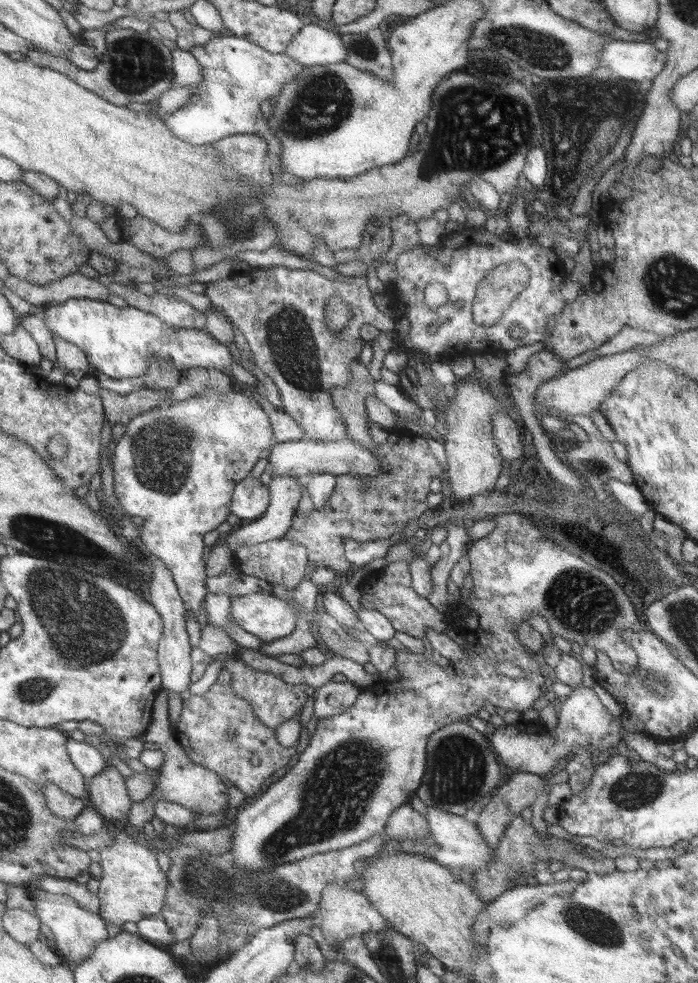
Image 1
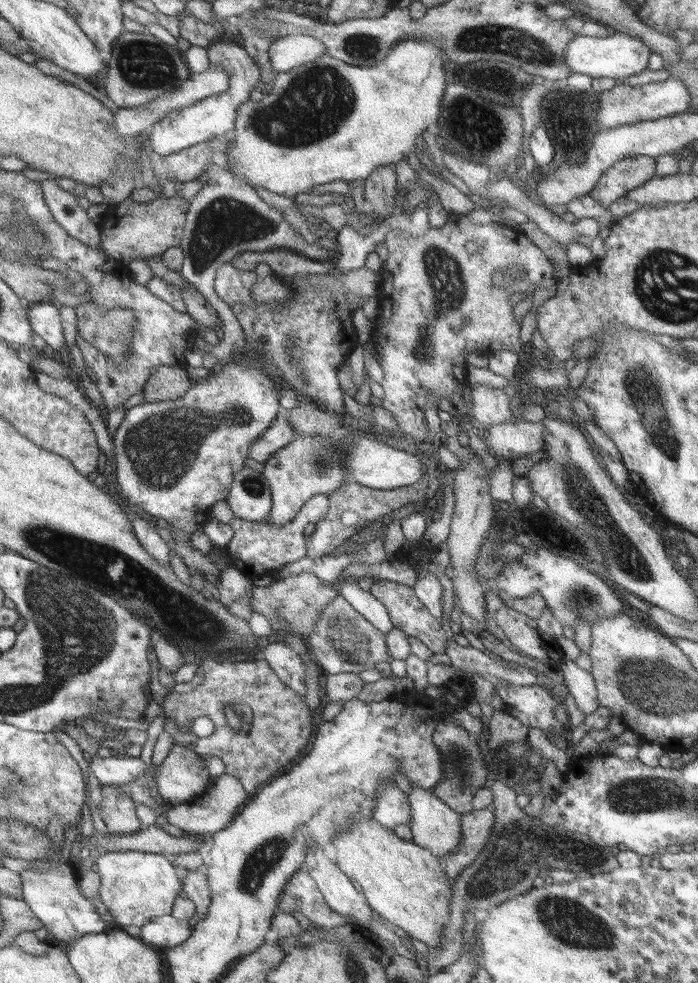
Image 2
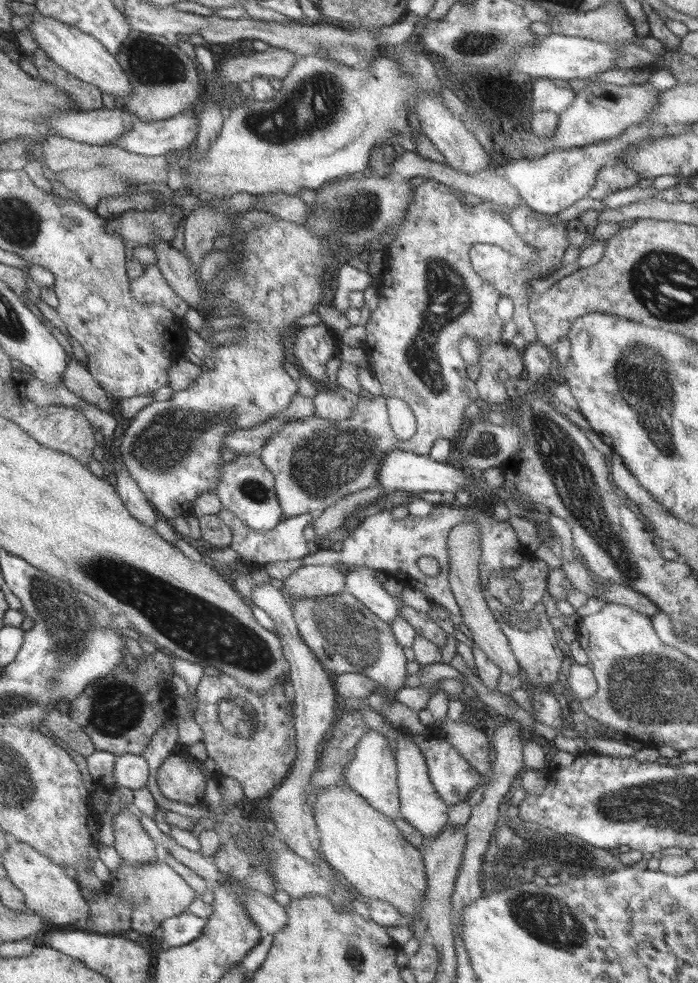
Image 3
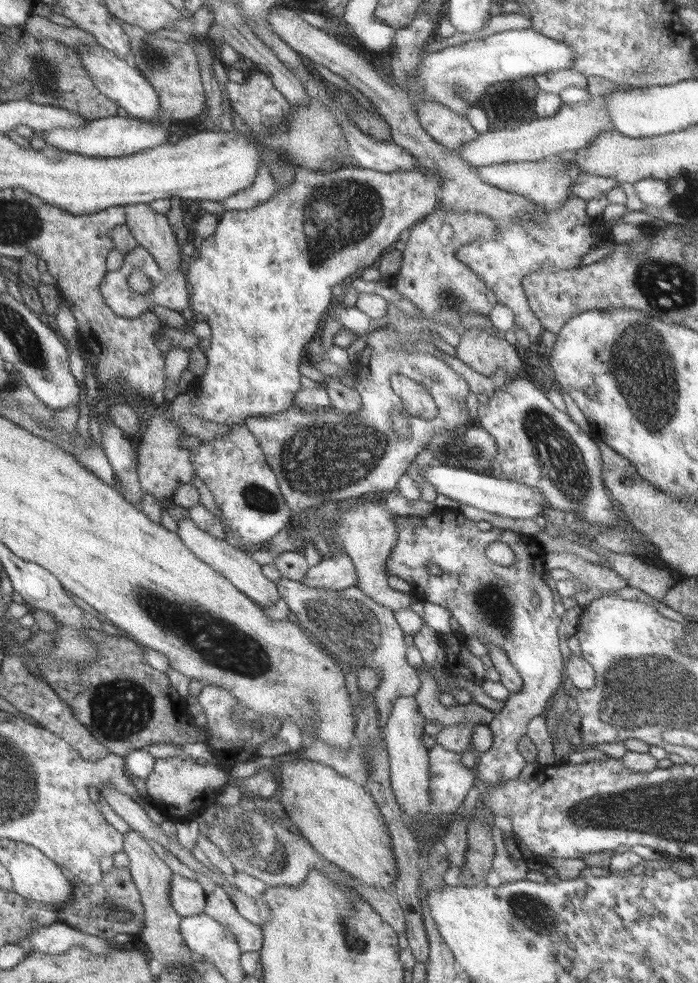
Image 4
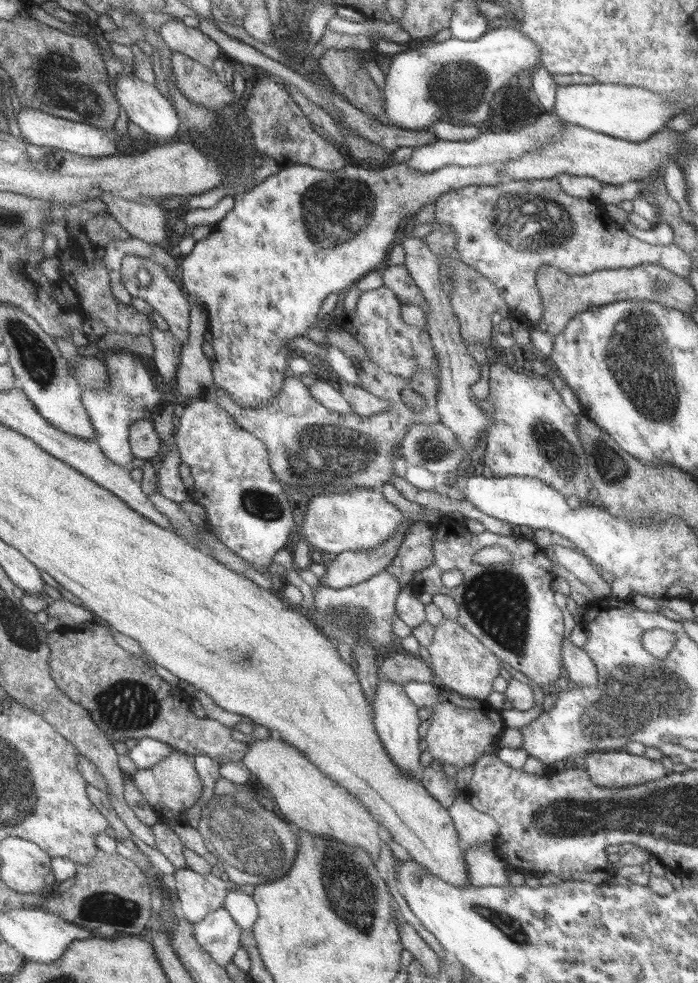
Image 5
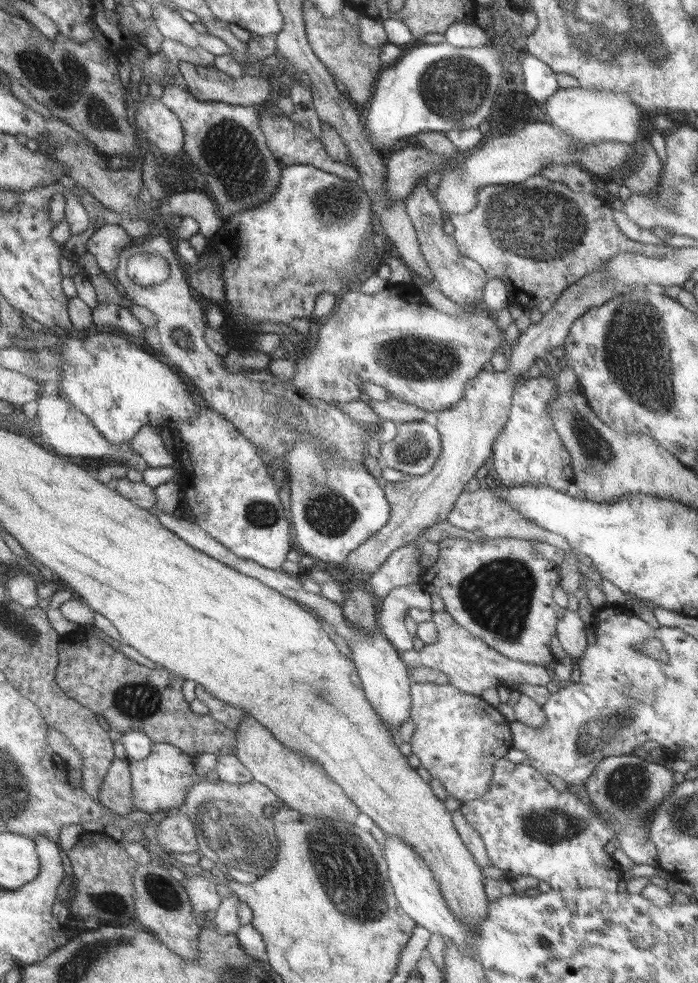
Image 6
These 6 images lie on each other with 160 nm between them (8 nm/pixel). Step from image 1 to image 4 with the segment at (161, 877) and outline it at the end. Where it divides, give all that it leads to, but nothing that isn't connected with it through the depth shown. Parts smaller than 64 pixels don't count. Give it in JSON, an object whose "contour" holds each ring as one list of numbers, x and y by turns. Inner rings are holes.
{"contour":[[174,873,170,881,170,905,181,917,204,913,208,895,200,882]]}

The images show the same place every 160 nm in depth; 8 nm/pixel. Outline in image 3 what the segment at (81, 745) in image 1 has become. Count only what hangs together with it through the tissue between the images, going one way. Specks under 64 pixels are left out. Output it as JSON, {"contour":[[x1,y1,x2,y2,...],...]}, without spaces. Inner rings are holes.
{"contour":[[141,754,116,755,112,774,116,788,130,788,133,791,146,785,148,763]]}

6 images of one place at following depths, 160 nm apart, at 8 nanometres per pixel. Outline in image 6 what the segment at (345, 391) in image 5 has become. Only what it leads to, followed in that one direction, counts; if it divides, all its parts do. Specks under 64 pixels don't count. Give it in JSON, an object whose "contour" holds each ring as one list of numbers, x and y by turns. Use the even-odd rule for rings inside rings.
{"contour":[[390,393,384,402,368,400,368,405,382,419,382,422,392,421,395,424,424,421,428,413]]}

